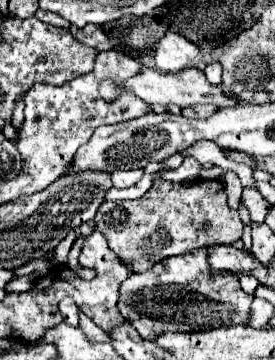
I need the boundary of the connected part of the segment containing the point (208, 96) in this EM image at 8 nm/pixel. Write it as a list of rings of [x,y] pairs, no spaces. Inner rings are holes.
[[[142,66],[140,72],[120,84],[112,82],[112,80],[106,80],[100,84],[100,96],[106,100],[106,102],[114,102],[122,92],[132,92],[136,98],[144,100],[146,104],[162,104],[162,106],[168,106],[168,104],[176,104],[180,108],[184,106],[196,106],[196,104],[214,104],[214,106],[236,106],[236,100],[234,96],[226,96],[222,92],[220,86],[212,86],[206,76],[202,72],[198,72],[196,68],[186,68],[182,72],[176,72],[176,74],[164,74],[156,68],[150,68],[150,66]]]

